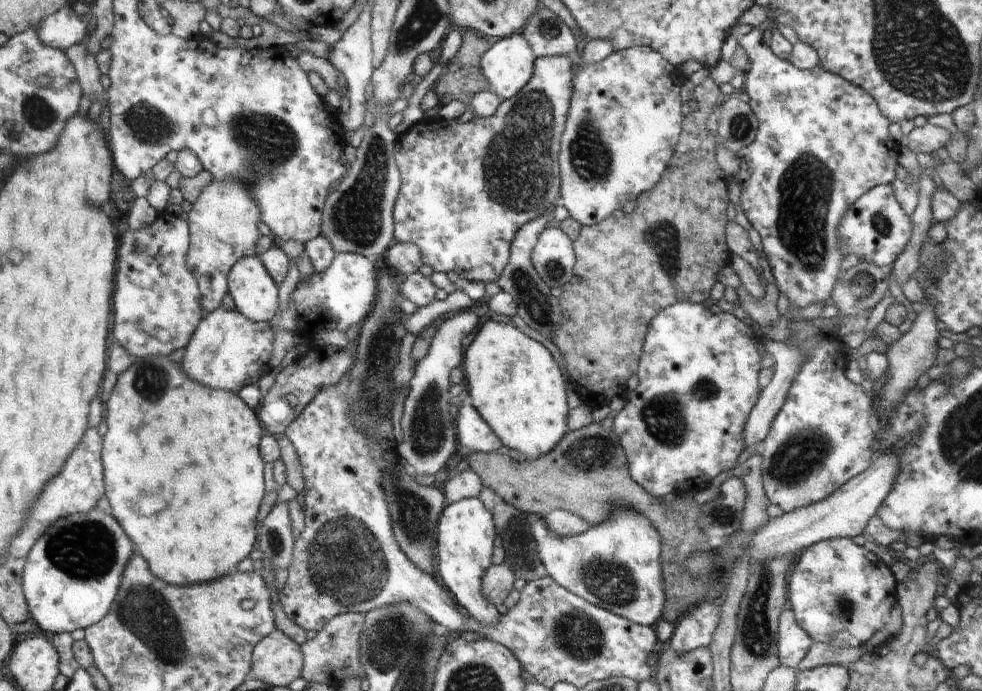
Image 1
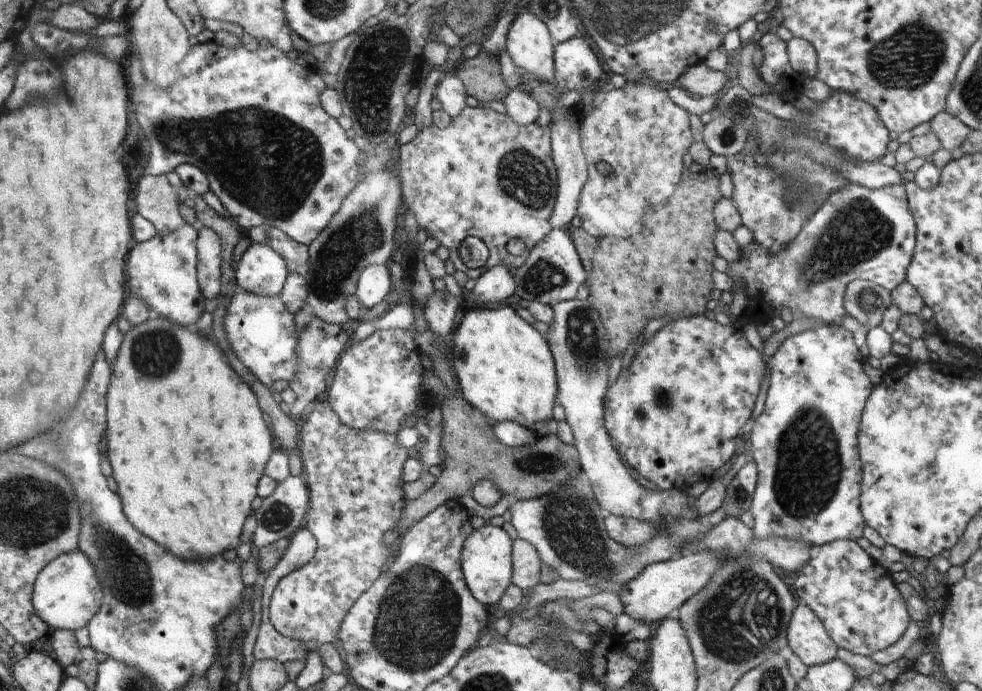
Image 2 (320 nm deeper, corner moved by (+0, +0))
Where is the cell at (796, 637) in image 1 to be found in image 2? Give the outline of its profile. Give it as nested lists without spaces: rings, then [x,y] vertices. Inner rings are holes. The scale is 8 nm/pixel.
[[[805,605],[798,606],[792,614],[787,643],[788,653],[796,654],[807,668],[824,665],[837,657],[836,643],[824,630],[823,622]]]

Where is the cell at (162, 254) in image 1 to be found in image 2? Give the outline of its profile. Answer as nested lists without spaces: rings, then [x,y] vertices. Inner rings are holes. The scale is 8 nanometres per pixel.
[[[182,224],[172,234],[158,234],[152,240],[137,243],[130,254],[129,292],[130,296],[144,298],[154,316],[174,320],[184,328],[194,328],[205,312],[205,298],[200,294],[197,282],[197,232],[190,224]]]

